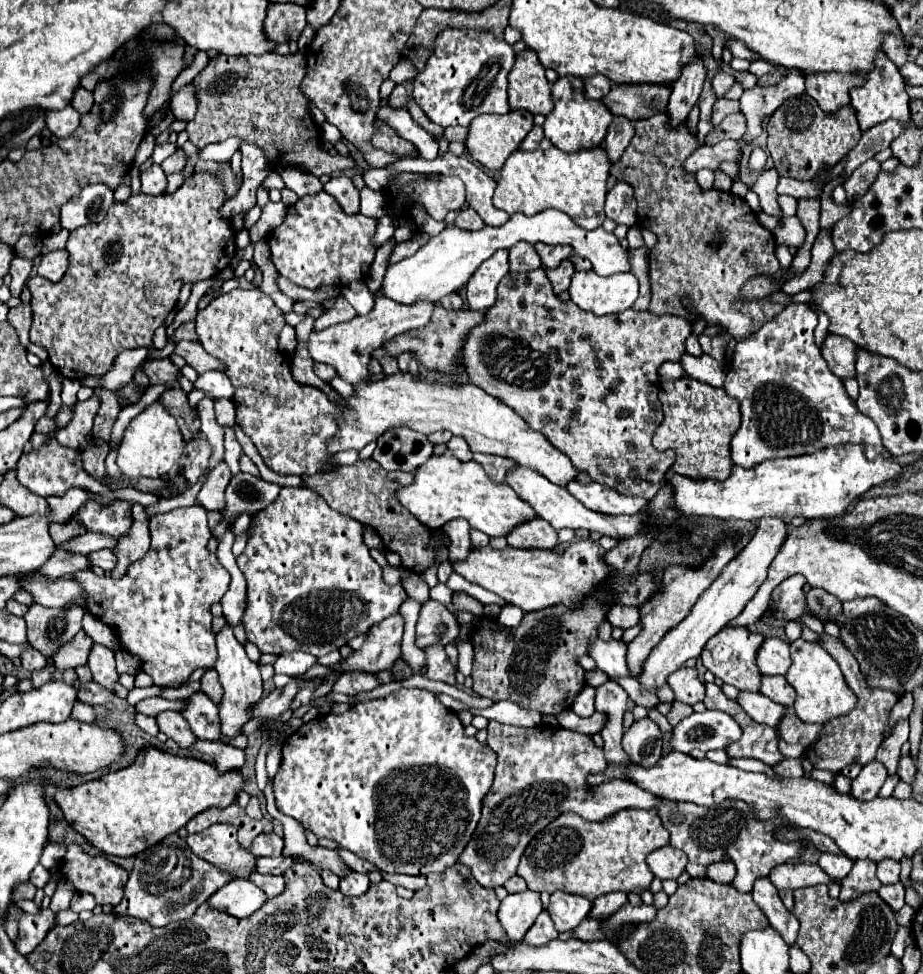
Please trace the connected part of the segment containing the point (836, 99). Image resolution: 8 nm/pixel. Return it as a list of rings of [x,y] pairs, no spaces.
[[[808,74],[806,92],[822,106],[826,114],[834,114],[850,104],[850,90],[862,86],[860,74]]]

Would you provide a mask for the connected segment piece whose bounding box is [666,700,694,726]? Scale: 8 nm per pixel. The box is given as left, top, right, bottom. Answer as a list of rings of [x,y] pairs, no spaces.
[[[672,702],[672,710],[666,714],[666,720],[672,724],[672,726],[676,726],[682,718],[686,718],[686,716],[690,716],[694,710],[692,710],[692,706],[686,706],[686,704],[682,704],[682,702]]]

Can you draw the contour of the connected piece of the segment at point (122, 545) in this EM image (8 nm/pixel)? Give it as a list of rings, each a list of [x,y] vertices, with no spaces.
[[[134,504],[132,506],[132,526],[130,530],[118,540],[118,546],[114,552],[118,554],[118,564],[110,572],[114,578],[122,578],[128,570],[128,566],[136,560],[140,560],[148,546],[150,546],[150,532],[148,532],[148,516],[144,512],[144,506]]]

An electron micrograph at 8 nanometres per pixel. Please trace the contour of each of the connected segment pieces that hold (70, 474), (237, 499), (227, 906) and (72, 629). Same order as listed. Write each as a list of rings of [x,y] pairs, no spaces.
[[[60,406],[58,414],[56,414],[56,430],[48,434],[46,444],[42,444],[40,448],[32,448],[28,454],[22,454],[18,464],[16,464],[16,478],[22,486],[26,486],[30,492],[38,494],[38,496],[64,496],[68,488],[82,488],[88,492],[96,492],[96,494],[112,494],[112,490],[108,490],[104,484],[100,484],[100,480],[96,480],[94,476],[90,476],[82,466],[80,453],[74,449],[60,446],[56,442],[56,432],[60,428],[64,428],[74,414],[74,406]]]
[[[240,472],[226,488],[226,508],[222,510],[224,520],[214,528],[214,536],[220,538],[228,528],[228,518],[236,518],[240,512],[256,514],[264,510],[278,496],[280,486],[264,482],[252,474]]]
[[[232,880],[210,896],[210,906],[236,918],[248,918],[266,902],[266,894],[248,880]]]
[[[32,604],[24,614],[30,646],[42,654],[56,654],[64,642],[72,640],[82,630],[82,616],[82,606],[64,610]]]

